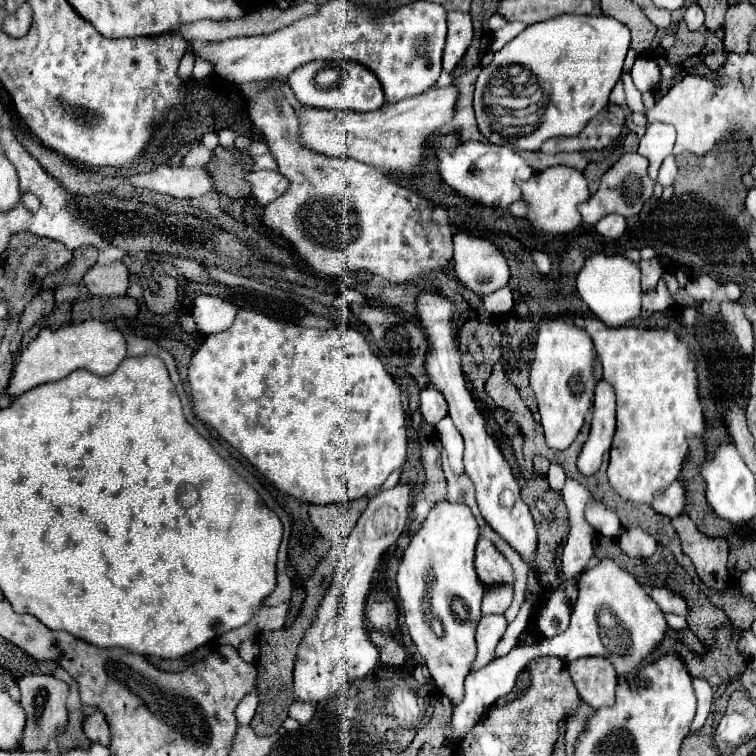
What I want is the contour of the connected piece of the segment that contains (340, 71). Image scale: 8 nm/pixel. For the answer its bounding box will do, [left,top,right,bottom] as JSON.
[288,61,386,111]

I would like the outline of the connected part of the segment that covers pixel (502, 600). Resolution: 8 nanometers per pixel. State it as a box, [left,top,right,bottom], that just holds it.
[482,585,512,613]

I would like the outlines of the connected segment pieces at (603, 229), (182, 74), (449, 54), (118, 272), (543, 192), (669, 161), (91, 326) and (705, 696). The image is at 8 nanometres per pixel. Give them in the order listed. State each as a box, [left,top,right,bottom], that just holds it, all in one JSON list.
[[596,215,626,239],[178,49,195,81],[444,13,472,71],[84,261,128,297],[522,165,590,239],[658,155,676,187],[8,321,126,397],[688,681,712,735]]

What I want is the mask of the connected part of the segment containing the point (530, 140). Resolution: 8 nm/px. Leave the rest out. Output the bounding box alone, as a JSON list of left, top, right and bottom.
[476,15,630,151]

